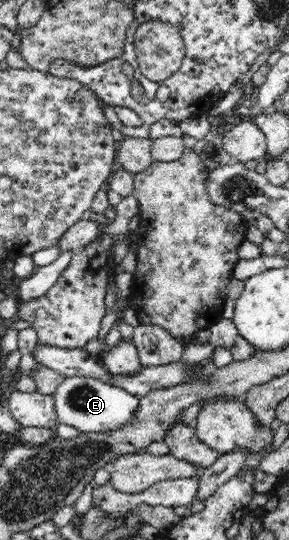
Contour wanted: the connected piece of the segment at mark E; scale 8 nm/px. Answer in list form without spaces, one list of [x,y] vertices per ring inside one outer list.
[[[83,376],[66,378],[58,385],[53,399],[59,424],[72,426],[84,434],[107,433],[121,429],[135,417],[140,406],[139,397],[127,393],[124,389]]]

